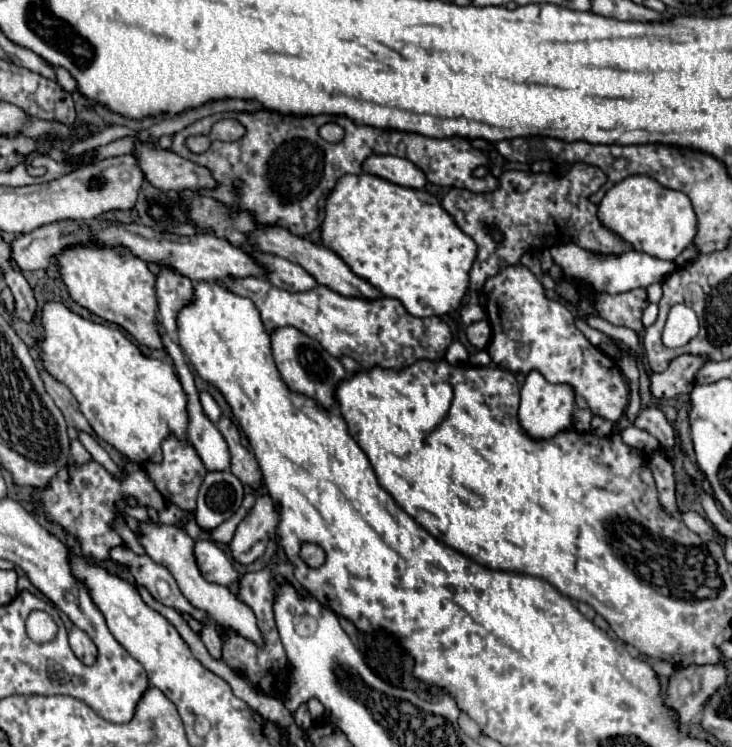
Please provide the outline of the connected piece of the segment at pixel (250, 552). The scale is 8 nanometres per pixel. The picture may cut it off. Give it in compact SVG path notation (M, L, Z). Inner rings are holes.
M269 496L257 498L251 514L243 518L237 526L233 540L229 542L229 550L235 562L251 564L255 562L267 548L269 536L275 532L279 514L275 510L275 502Z

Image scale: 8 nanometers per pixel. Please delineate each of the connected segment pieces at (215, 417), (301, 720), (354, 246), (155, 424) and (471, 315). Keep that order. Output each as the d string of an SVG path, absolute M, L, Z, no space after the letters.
M201 392L201 402L203 402L203 410L207 414L207 418L211 418L211 422L219 422L221 418L221 408L217 406L217 402L211 398L209 392Z
M301 704L297 710L295 710L295 724L299 726L303 731L308 730L311 727L311 714L307 710L307 704Z
M347 174L337 182L331 198L327 200L327 214L321 224L321 240L327 248L335 250L335 254L339 254L343 262L355 270L355 274L371 282L385 296L399 298L407 312L419 318L443 316L461 306L469 286L469 270L477 254L475 242L463 234L453 216L431 192L425 188L405 188L373 174L361 174L359 178Z
M61 302L43 304L41 326L43 338L35 344L35 348L39 352L43 370L71 390L81 414L89 420L91 428L101 440L113 444L129 460L143 464L145 460L159 462L161 440L167 434L179 434L179 438L187 438L187 432L183 430L183 426L187 426L187 398L183 394L183 388L179 386L179 378L175 378L171 364L147 358L127 336L121 334L121 330L85 320Z
M465 304L461 308L461 322L465 326L469 326L473 322L479 322L479 320L485 320L485 310L479 304Z

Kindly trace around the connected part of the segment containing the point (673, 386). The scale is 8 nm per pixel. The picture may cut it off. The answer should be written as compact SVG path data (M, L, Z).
M681 354L661 374L651 374L651 392L655 398L675 398L693 390L695 372L705 364L703 356Z

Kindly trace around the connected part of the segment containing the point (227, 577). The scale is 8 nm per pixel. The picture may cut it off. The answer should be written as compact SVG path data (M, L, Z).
M197 540L195 542L195 560L199 566L199 572L207 582L229 586L237 580L237 572L233 570L231 558L217 548L213 540Z

